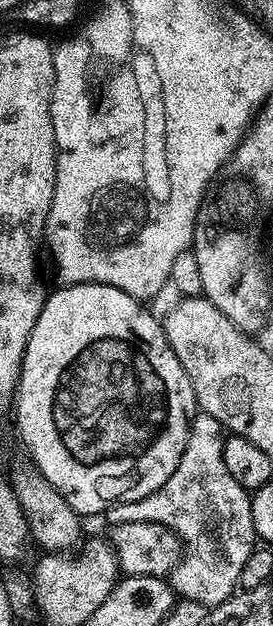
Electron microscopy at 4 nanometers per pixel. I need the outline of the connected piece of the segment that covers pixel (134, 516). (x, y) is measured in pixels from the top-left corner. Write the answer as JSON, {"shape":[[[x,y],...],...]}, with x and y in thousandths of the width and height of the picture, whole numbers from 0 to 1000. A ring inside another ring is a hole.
{"shape":[[[714,658],[645,752],[557,791],[509,800],[454,800],[396,819],[418,835],[568,832],[626,845],[667,864],[667,895],[615,919],[623,939],[656,955],[758,970],[857,952],[894,898],[938,874],[916,788],[821,746],[824,706],[813,677],[777,663]]]}

